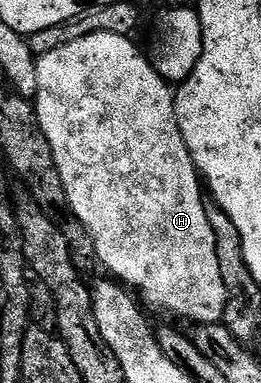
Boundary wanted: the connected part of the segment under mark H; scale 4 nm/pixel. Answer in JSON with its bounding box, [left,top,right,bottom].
[34,32,228,324]

